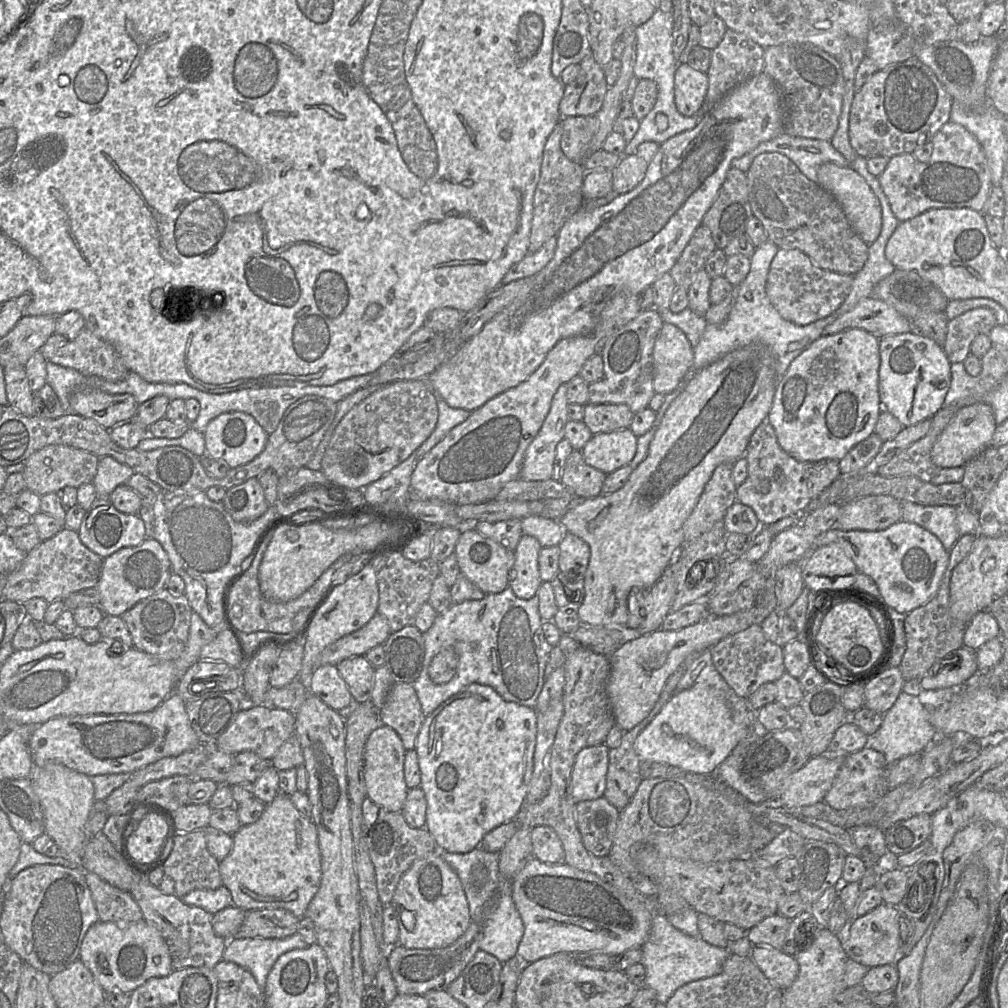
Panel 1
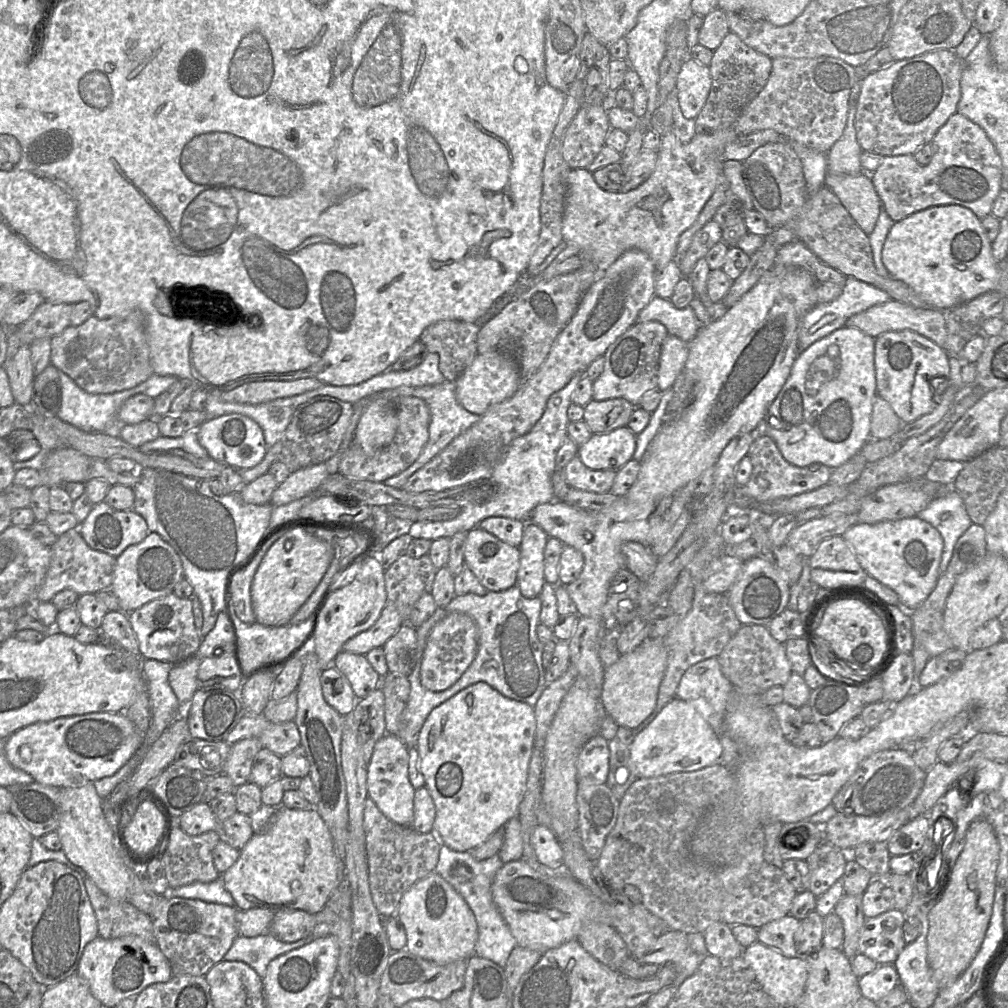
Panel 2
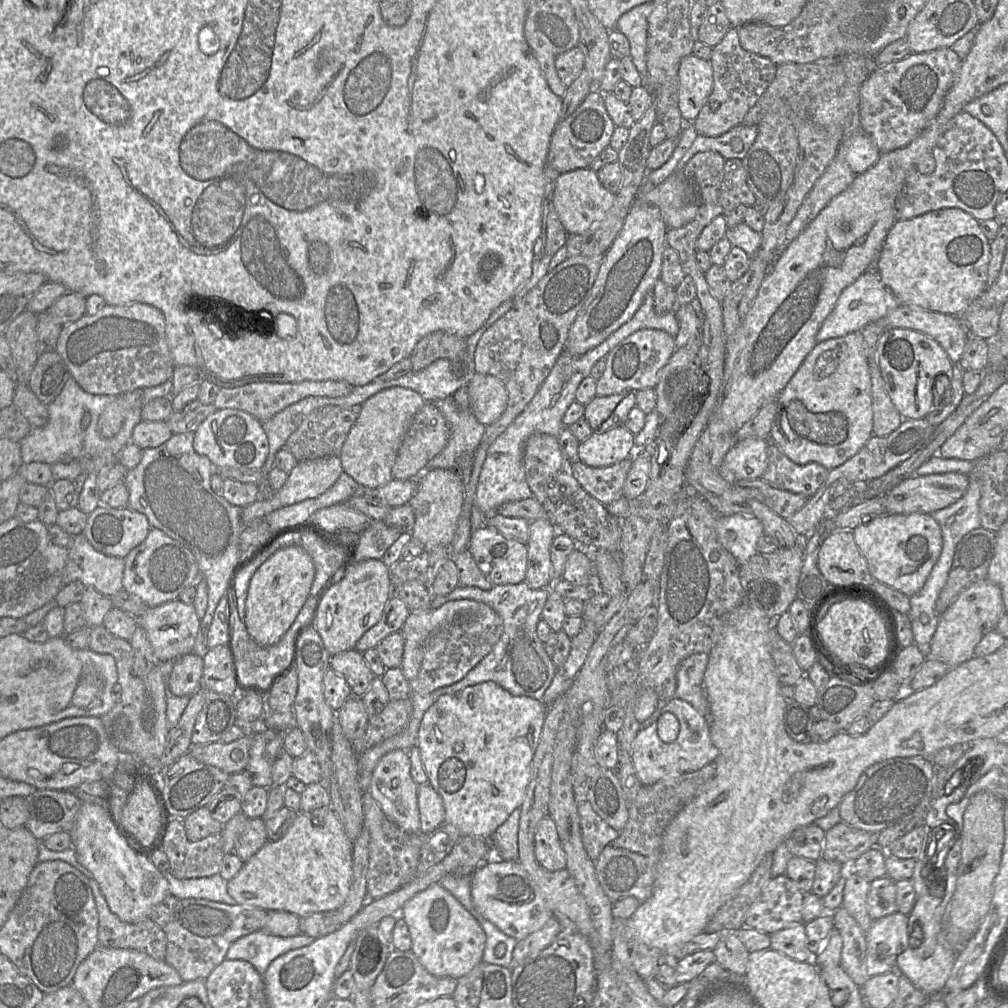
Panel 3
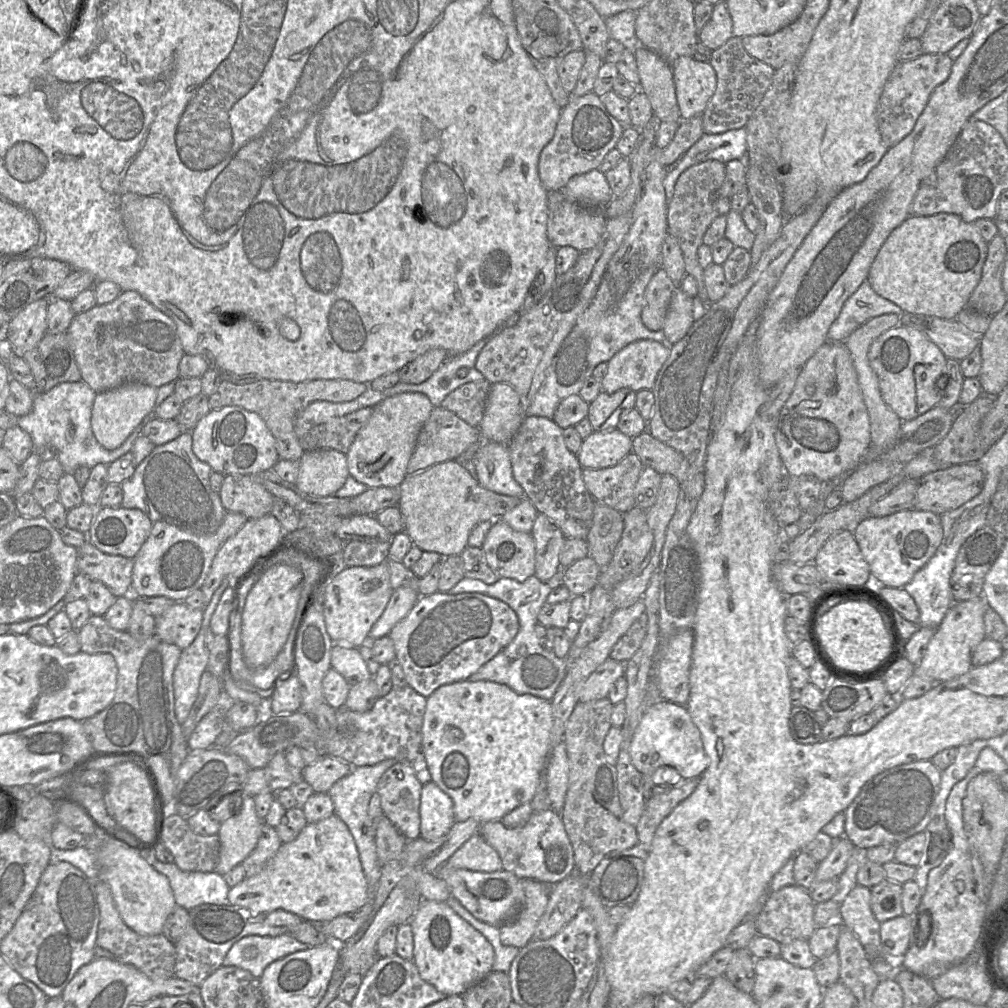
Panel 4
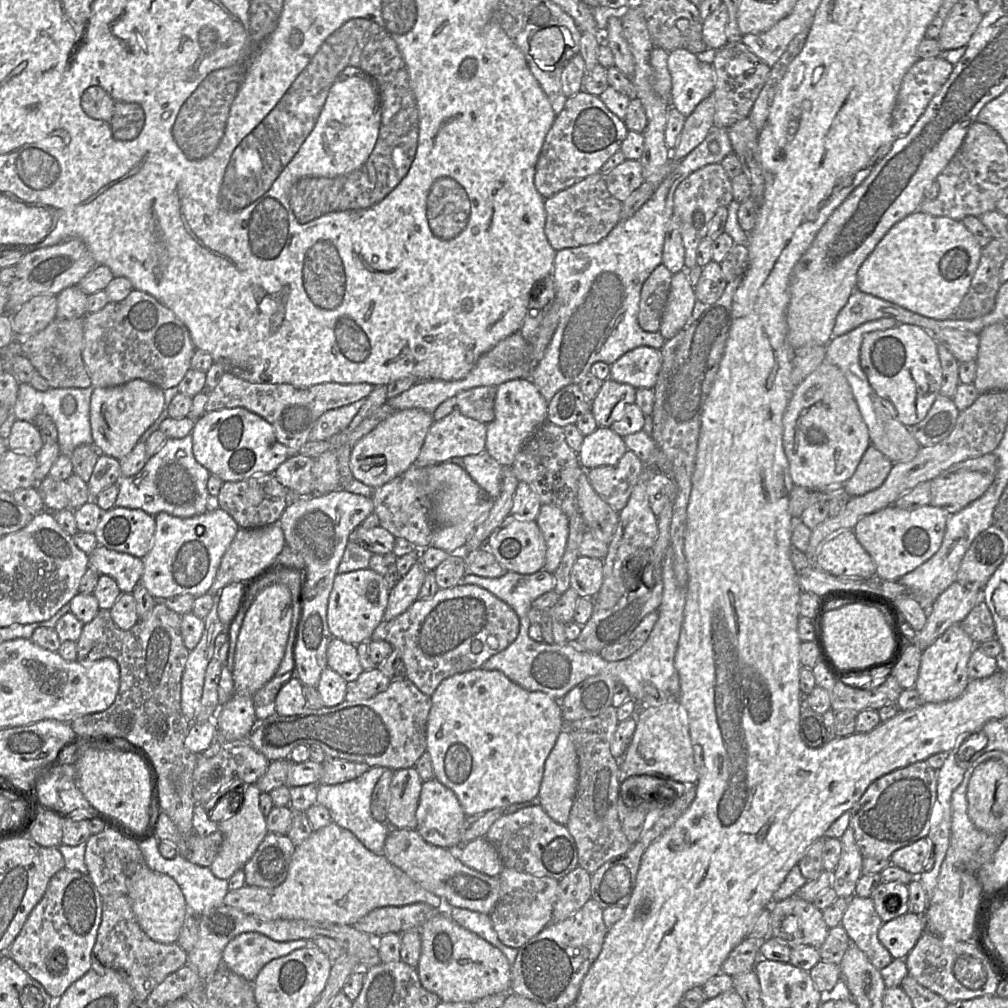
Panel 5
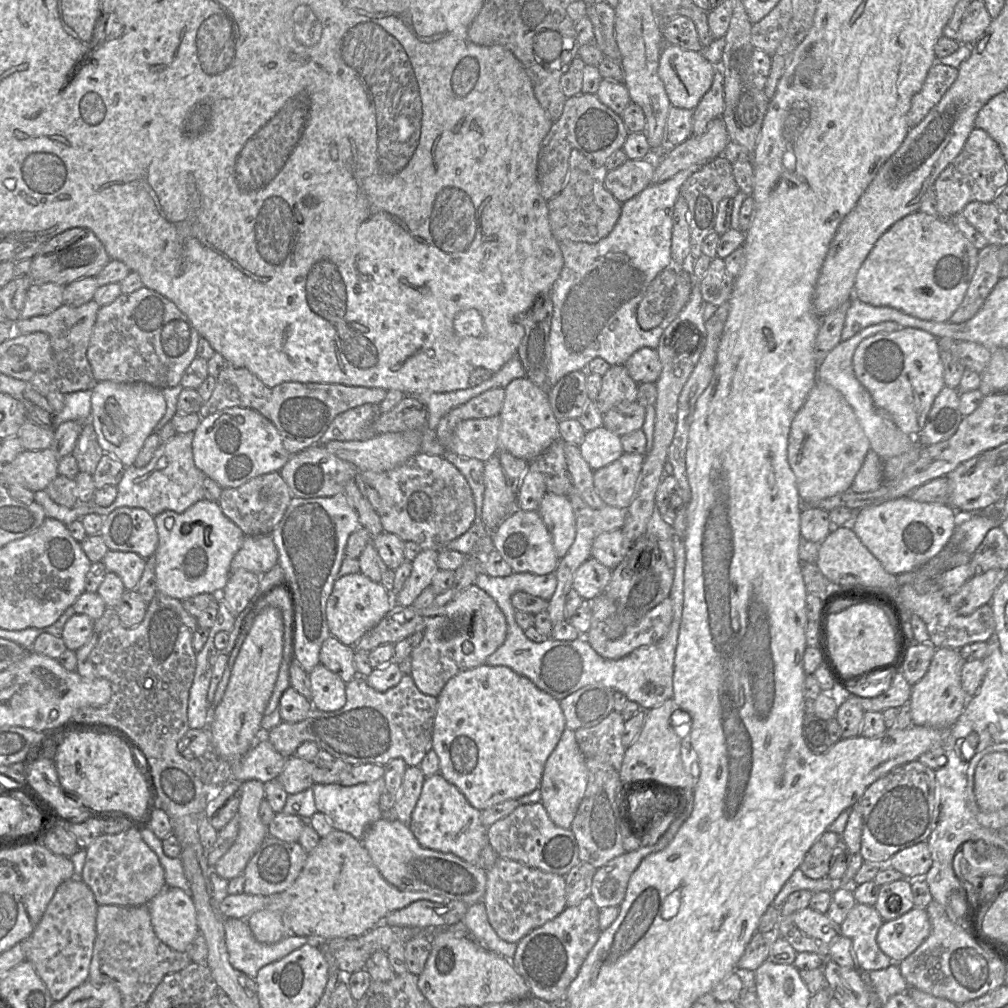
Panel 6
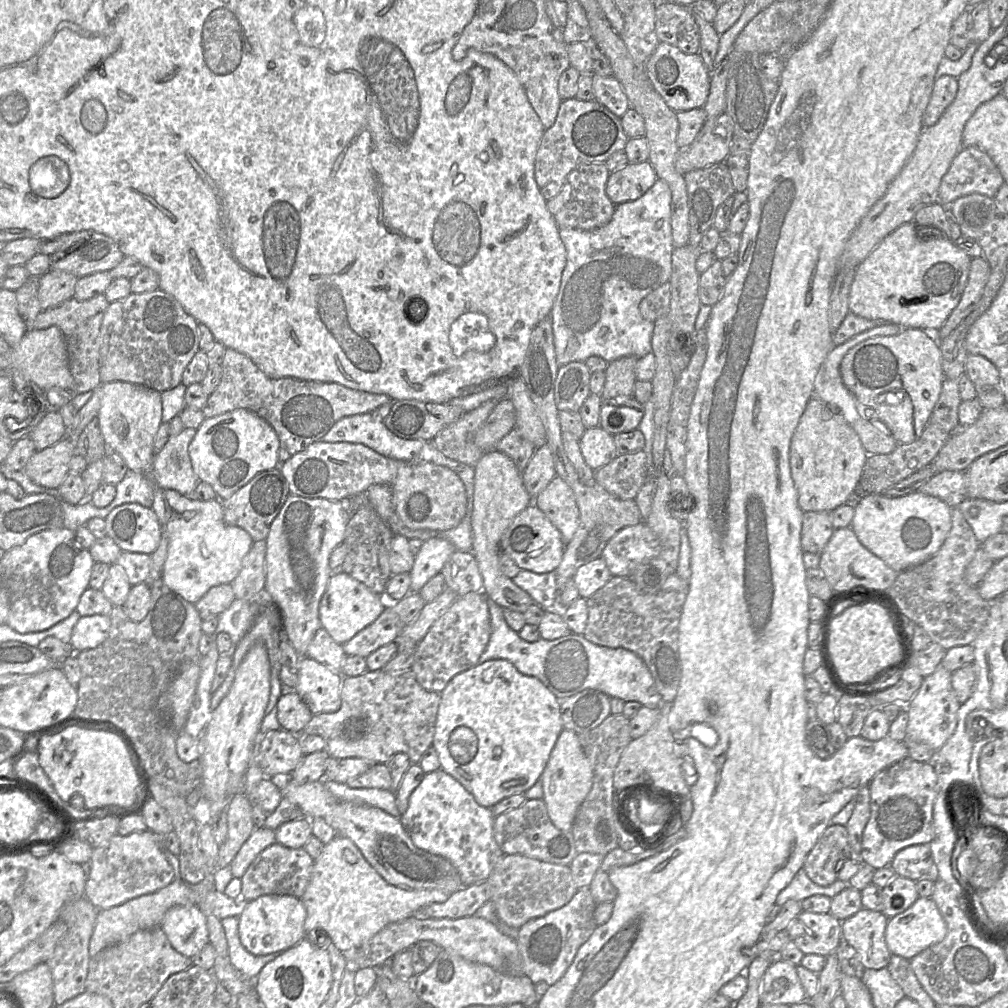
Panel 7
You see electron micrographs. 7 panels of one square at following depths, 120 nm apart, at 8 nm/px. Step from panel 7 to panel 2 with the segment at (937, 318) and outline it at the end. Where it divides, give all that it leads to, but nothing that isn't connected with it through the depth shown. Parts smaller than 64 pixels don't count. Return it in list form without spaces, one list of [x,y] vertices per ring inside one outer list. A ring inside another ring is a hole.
[[[959,205],[931,207],[894,223],[882,249],[882,262],[889,276],[911,287],[928,305],[941,311],[952,310],[996,288],[1000,265],[992,255],[981,220],[968,208]]]

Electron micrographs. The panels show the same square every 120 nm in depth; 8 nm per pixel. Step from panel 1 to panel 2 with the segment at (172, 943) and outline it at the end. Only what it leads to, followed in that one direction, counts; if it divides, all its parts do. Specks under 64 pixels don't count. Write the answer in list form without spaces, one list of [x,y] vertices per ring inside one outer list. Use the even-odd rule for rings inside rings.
[[[169,891],[163,894],[149,916],[156,944],[168,959],[173,975],[205,976],[214,965],[224,960],[225,954],[239,936],[237,910],[235,906],[173,897]]]

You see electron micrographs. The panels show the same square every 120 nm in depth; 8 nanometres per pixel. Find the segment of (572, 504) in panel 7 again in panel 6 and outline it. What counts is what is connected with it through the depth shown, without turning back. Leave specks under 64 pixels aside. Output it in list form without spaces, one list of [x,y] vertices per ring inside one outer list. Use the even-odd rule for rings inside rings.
[[[547,492],[538,513],[552,537],[558,559],[563,558],[576,535],[575,515],[568,497]]]

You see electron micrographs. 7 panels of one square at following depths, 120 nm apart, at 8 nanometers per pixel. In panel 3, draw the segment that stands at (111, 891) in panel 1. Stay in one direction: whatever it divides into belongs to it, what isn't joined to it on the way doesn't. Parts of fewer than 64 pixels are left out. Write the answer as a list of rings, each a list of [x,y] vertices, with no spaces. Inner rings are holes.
[[[88,879],[99,915],[98,947],[133,949],[165,960],[167,937],[153,920],[128,923],[111,912],[95,879]]]

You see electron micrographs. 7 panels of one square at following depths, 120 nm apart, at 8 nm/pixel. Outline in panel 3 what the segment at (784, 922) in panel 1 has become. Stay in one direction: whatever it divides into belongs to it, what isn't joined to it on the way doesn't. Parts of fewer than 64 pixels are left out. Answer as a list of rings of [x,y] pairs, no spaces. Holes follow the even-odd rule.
[[[800,922],[770,935],[770,948],[799,961],[808,962],[813,955],[807,948],[806,923]]]

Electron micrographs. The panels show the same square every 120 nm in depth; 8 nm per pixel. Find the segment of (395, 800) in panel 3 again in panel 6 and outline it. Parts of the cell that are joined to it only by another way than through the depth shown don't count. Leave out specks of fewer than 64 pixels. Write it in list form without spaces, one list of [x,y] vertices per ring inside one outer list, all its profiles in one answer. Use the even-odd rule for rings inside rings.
[[[407,767],[404,773],[401,789],[393,807],[397,820],[410,825],[412,812],[420,797],[426,777],[417,767]]]

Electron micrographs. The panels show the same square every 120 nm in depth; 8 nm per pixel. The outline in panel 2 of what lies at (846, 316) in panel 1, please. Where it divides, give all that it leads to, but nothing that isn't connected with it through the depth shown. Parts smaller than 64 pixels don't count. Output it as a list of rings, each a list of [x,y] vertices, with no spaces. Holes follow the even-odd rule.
[[[892,299],[853,315],[847,320],[845,327],[857,328],[873,338],[886,332],[911,330],[927,337],[942,348],[947,338],[946,312],[932,307],[915,308]]]

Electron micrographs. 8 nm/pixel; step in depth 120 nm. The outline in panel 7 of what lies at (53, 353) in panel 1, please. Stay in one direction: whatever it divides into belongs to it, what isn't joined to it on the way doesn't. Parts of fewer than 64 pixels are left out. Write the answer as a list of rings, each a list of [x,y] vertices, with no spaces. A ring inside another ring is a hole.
[[[157,289],[131,293],[110,303],[100,329],[100,380],[115,381],[152,388],[158,392],[171,390],[182,383],[184,369],[200,350],[198,322],[185,312],[172,295]]]

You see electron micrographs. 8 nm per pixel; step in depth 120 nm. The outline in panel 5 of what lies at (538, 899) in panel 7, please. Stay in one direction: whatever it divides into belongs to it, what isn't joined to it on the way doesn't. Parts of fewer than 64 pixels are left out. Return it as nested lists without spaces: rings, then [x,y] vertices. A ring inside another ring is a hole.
[[[507,867],[502,869],[498,880],[499,898],[489,917],[499,940],[508,947],[519,949],[551,923],[559,881]]]

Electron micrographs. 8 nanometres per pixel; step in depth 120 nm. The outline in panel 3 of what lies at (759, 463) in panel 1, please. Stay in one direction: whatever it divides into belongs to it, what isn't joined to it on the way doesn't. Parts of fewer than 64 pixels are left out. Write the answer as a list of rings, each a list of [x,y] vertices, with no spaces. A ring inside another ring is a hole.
[[[773,442],[769,443],[767,454],[768,465],[761,479],[777,489],[802,494],[809,499],[818,492],[829,474],[829,470],[818,463],[799,465],[792,462]]]

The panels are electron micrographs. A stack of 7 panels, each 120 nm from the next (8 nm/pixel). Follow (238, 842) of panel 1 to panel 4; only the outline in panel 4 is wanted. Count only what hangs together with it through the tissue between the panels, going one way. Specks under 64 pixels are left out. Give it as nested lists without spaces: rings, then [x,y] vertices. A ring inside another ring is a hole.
[[[332,814],[330,817],[323,819],[319,822],[308,823],[299,833],[295,840],[289,843],[283,843],[278,849],[275,856],[267,863],[267,865],[260,873],[252,877],[245,877],[243,881],[229,889],[228,900],[231,905],[247,908],[253,913],[261,914],[270,913],[276,910],[284,910],[286,912],[295,914],[301,917],[303,920],[309,922],[328,922],[340,915],[356,912],[357,910],[371,902],[372,894],[370,892],[366,877],[362,869],[358,849],[354,838],[351,832],[349,831],[348,826],[337,815]]]

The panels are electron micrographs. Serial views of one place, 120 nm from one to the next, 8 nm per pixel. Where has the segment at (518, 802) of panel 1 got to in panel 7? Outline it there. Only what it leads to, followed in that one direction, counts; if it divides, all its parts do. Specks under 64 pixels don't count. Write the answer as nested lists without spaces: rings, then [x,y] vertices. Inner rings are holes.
[[[490,660],[454,676],[441,692],[440,697],[432,746],[438,753],[441,769],[459,781],[474,796],[479,805],[491,808],[504,798],[526,792],[538,781],[564,729],[560,709],[561,701],[538,678],[522,674],[507,660]]]

